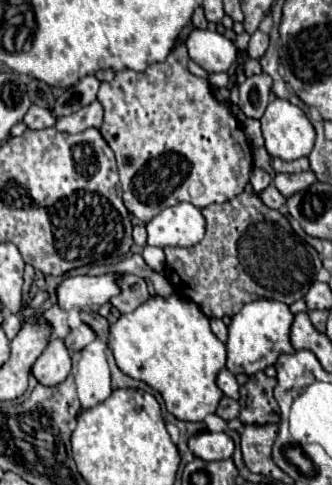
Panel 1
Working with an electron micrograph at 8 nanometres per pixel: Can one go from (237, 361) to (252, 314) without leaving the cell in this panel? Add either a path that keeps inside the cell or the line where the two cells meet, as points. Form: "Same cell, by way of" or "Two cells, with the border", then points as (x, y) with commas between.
Same cell, by way of (243, 353)

